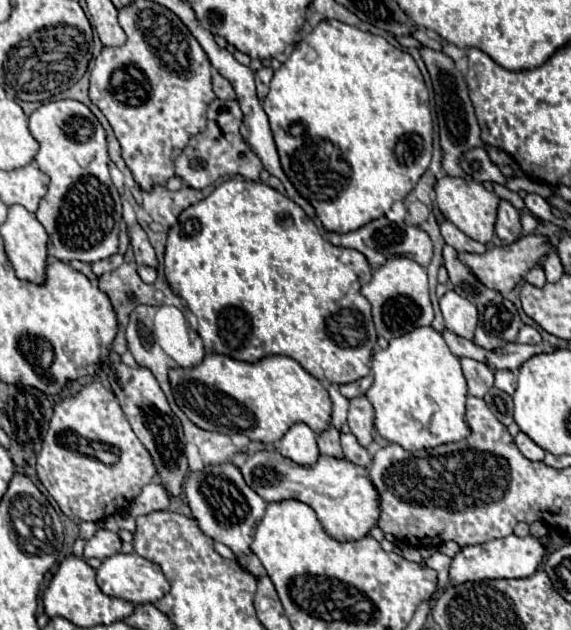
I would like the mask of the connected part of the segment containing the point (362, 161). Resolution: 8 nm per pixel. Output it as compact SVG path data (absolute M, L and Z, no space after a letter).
M323 19L315 29L311 29L297 43L293 53L287 57L287 61L275 71L271 85L269 85L269 93L263 99L263 109L269 115L269 123L271 123L275 145L277 145L277 151L281 157L283 171L287 173L287 177L291 179L295 189L315 207L317 217L319 217L321 225L325 227L325 231L349 233L349 231L355 231L377 217L383 217L395 201L403 201L407 197L407 193L417 185L419 177L423 175L423 171L431 163L433 121L431 121L431 109L429 109L429 93L427 93L427 87L423 83L423 77L421 77L421 71L419 71L415 59L409 53L387 43L383 37L361 31L353 25L341 23L337 19Z

